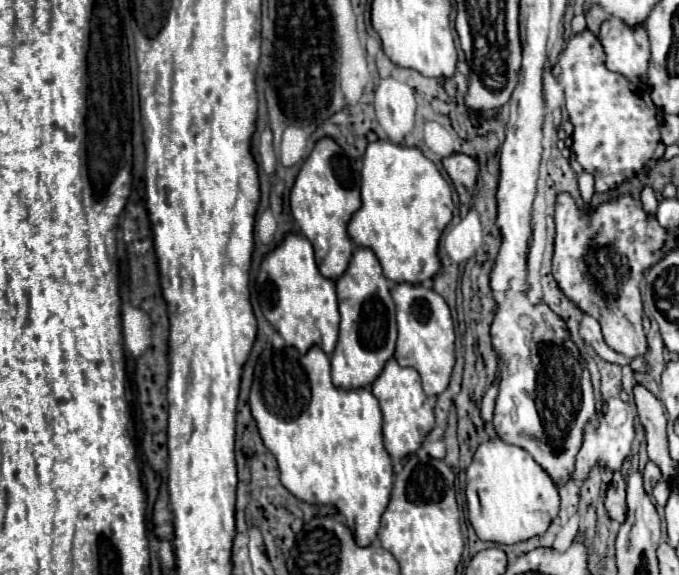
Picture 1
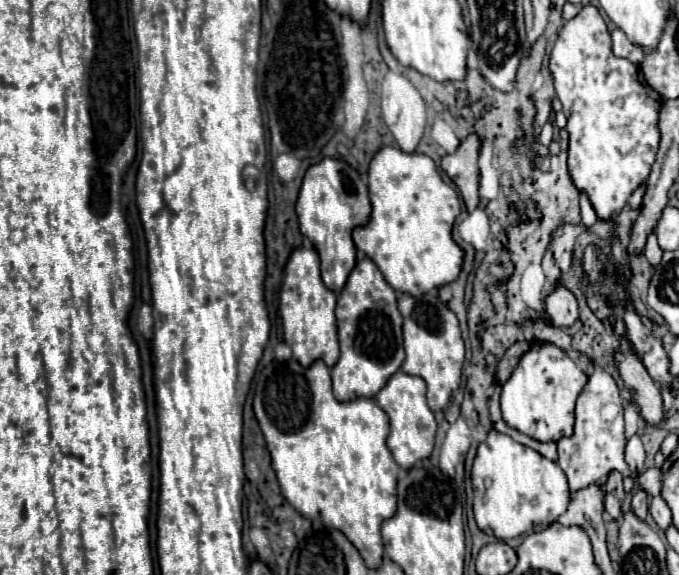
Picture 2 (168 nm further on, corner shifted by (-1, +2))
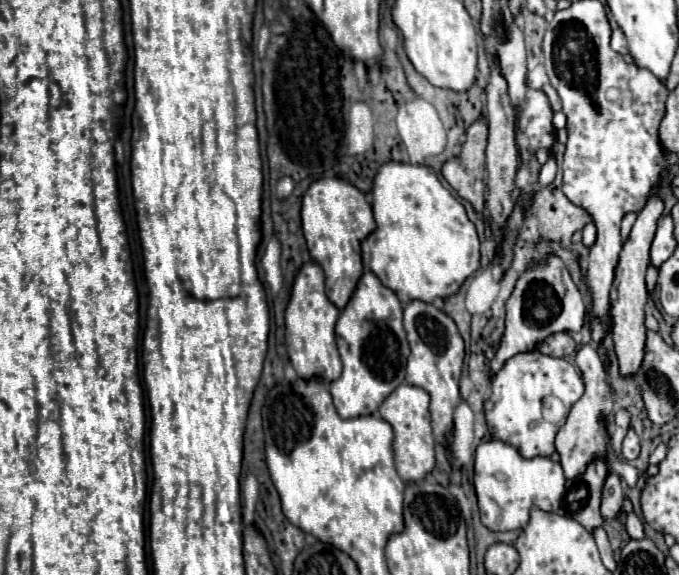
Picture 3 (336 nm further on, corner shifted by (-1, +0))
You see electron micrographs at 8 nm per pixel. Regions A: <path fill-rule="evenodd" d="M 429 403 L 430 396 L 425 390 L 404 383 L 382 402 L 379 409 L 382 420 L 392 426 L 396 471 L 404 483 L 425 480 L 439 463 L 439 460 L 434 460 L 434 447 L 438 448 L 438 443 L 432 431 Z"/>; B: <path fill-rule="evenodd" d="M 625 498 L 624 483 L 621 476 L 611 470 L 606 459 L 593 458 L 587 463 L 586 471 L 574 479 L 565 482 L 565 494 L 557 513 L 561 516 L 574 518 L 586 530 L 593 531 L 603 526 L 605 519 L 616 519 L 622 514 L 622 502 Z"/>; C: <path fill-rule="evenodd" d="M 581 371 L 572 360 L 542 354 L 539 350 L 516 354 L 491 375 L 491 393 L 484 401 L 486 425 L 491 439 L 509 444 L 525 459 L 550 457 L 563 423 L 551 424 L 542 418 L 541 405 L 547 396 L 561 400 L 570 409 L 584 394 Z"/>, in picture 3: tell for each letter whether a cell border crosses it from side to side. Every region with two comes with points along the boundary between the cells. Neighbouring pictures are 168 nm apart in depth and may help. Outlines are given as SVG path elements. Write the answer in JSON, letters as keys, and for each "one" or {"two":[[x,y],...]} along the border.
{"A":"one","B":{"two":[[610,469],[605,475],[600,497],[599,511],[604,519]]},"C":"one"}

